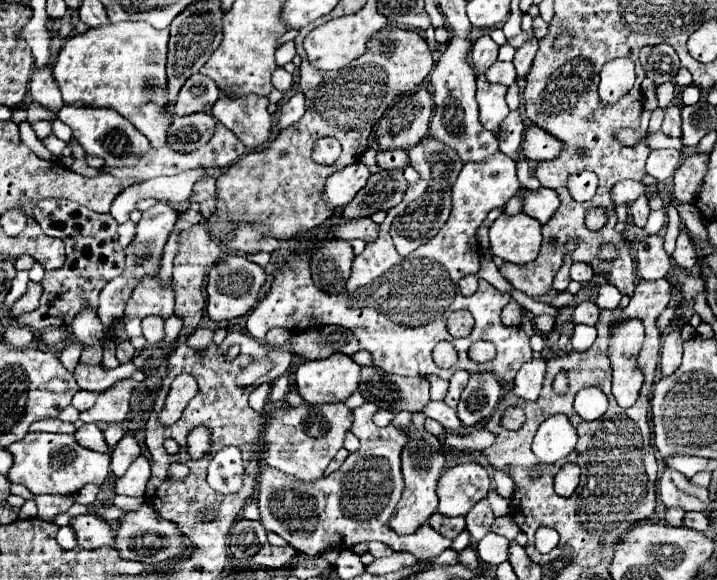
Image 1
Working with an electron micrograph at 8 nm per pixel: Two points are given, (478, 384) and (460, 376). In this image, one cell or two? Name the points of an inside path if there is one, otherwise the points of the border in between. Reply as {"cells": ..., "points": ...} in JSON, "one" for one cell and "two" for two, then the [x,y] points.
{"cells":"two","points":[[456,408],[458,407],[458,402],[461,398],[462,392],[465,390],[465,387],[469,382],[470,374]]}

